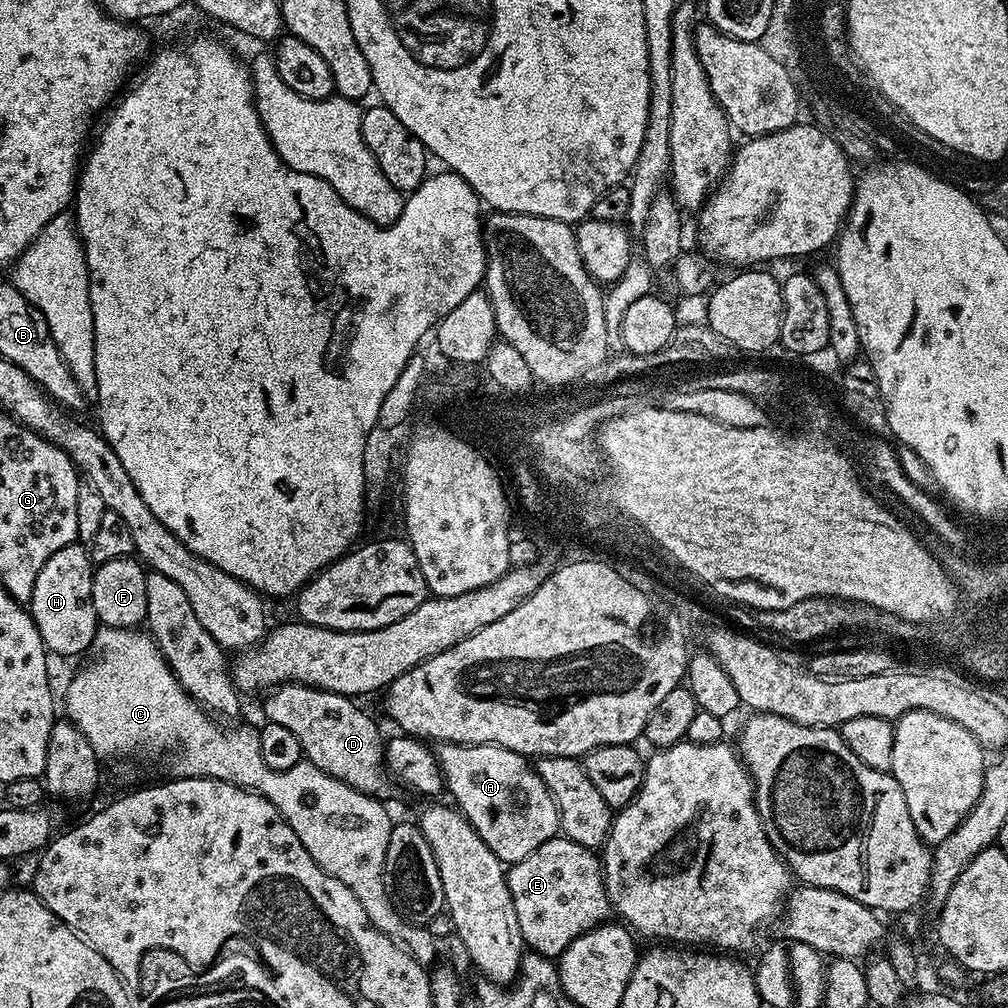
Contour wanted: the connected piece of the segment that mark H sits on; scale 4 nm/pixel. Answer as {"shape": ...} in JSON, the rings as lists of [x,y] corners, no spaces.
{"shape":[[[80,542],[62,546],[58,554],[50,554],[46,566],[38,570],[38,578],[34,578],[30,611],[32,621],[38,626],[38,634],[49,653],[76,656],[79,652],[87,653],[91,649],[92,640],[98,631],[92,593],[93,571],[89,549]]]}

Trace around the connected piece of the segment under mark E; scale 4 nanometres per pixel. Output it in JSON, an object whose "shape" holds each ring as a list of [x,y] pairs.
{"shape":[[[557,834],[542,842],[534,854],[511,865],[506,875],[514,910],[518,910],[522,938],[525,945],[540,956],[558,958],[574,938],[605,923],[613,915],[597,853],[578,846],[578,842],[564,839],[563,835]]]}

